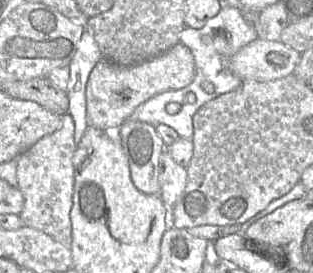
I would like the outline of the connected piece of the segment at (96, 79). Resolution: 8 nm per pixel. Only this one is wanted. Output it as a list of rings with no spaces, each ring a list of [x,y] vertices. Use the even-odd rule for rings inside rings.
[[[178,42],[163,54],[132,66],[121,66],[101,58],[90,72],[86,84],[88,125],[101,130],[119,129],[134,110],[151,97],[188,86],[195,76],[190,49]]]

